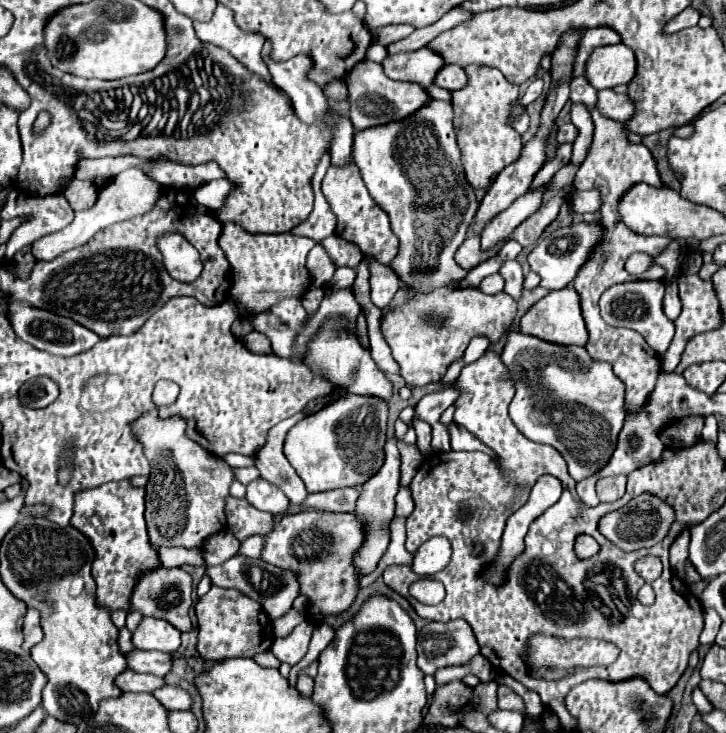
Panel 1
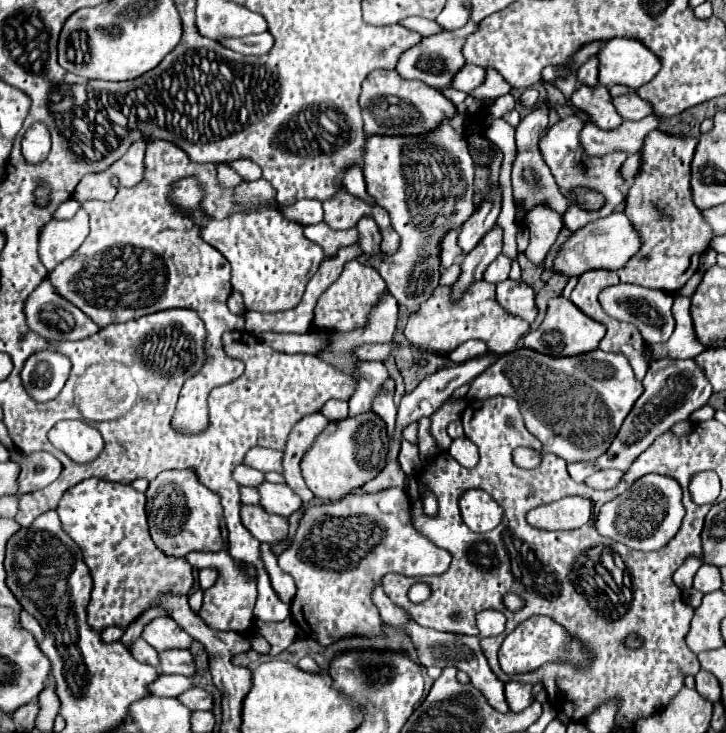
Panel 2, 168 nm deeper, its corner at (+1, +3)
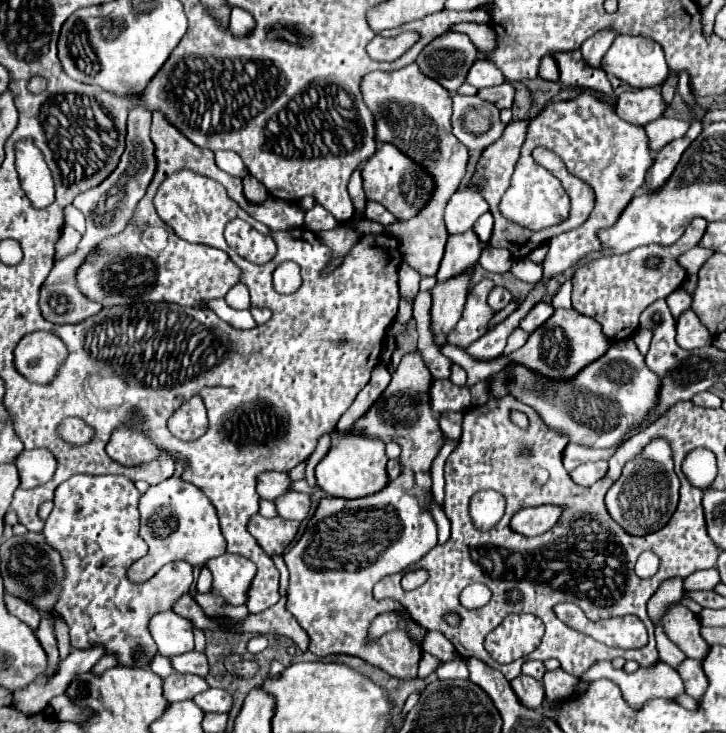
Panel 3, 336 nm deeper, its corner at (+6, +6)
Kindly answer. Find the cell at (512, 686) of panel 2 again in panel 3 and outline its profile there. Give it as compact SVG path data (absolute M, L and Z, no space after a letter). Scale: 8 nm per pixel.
M518 676L510 680L510 686L514 688L514 694L518 696L520 704L526 708L540 708L544 702L544 686L542 682L530 678L530 676Z

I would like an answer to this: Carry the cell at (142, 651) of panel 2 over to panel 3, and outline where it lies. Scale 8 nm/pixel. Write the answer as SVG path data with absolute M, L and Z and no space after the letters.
M160 654L154 658L154 662L150 662L150 670L156 672L160 678L166 678L166 676L170 676L174 672L170 660L164 658L164 656L160 656Z

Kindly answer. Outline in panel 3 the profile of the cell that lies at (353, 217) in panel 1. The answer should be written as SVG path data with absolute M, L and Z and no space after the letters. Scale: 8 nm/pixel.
M316 204L312 210L306 212L304 224L308 230L312 232L322 232L322 230L334 230L338 226L338 222L334 220L334 216L330 216L330 212L326 212L326 208L322 208L320 204Z

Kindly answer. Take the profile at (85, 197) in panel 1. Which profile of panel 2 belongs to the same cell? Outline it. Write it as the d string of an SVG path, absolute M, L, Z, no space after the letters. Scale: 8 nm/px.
M151 139L145 153L145 179L139 187L119 189L113 203L81 203L91 217L91 233L67 263L61 263L49 273L49 281L59 295L95 319L99 327L125 323L173 307L185 307L199 313L207 327L207 355L211 355L211 359L207 359L205 367L195 377L185 381L171 421L175 431L197 435L207 429L207 397L211 389L231 383L243 373L243 363L223 353L221 335L225 331L243 329L245 319L227 309L227 297L233 289L229 261L215 247L201 241L199 229L191 219L175 213L169 203L171 183L187 175L195 175L203 183L205 209L211 217L227 217L229 213L239 213L243 209L251 213L277 205L275 189L265 179L223 187L217 181L215 165L195 163L173 143Z

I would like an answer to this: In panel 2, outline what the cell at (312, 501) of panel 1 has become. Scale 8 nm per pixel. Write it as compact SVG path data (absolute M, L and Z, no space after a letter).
M389 461L387 467L377 475L377 479L363 485L361 491L353 491L353 493L375 493L375 491L383 491L389 487L401 487L401 485L405 485L405 479L407 479L407 475L401 471L399 463Z

